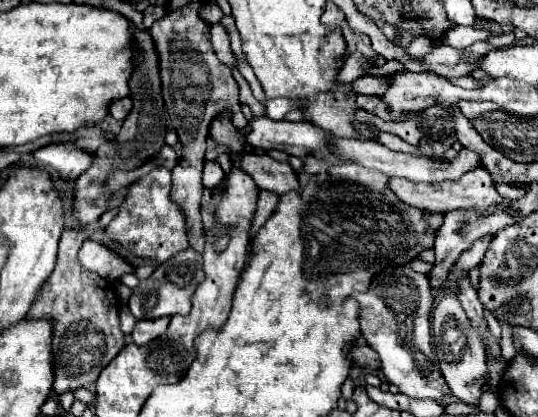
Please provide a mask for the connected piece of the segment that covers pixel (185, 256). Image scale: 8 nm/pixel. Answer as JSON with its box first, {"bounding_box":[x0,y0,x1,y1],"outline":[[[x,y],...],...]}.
{"bounding_box":[128,247,204,321],"outline":[[[188,247],[186,251],[174,255],[170,261],[158,265],[148,279],[142,279],[138,287],[132,289],[132,295],[128,299],[128,309],[136,317],[136,321],[144,319],[152,321],[160,317],[172,317],[176,313],[186,315],[192,309],[192,295],[202,281],[204,281],[202,253],[196,251],[194,247]]]}

